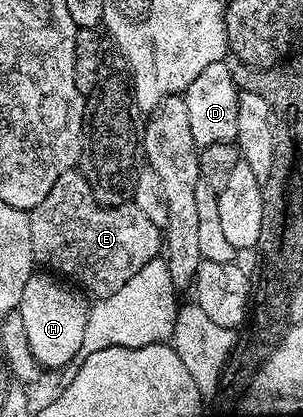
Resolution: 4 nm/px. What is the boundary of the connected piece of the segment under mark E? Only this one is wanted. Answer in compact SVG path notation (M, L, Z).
M79 169L62 173L50 193L46 193L46 201L30 214L33 260L44 266L41 268L79 285L96 299L118 293L142 265L157 258L162 251L162 228L154 225L131 201L117 207L103 207Z

